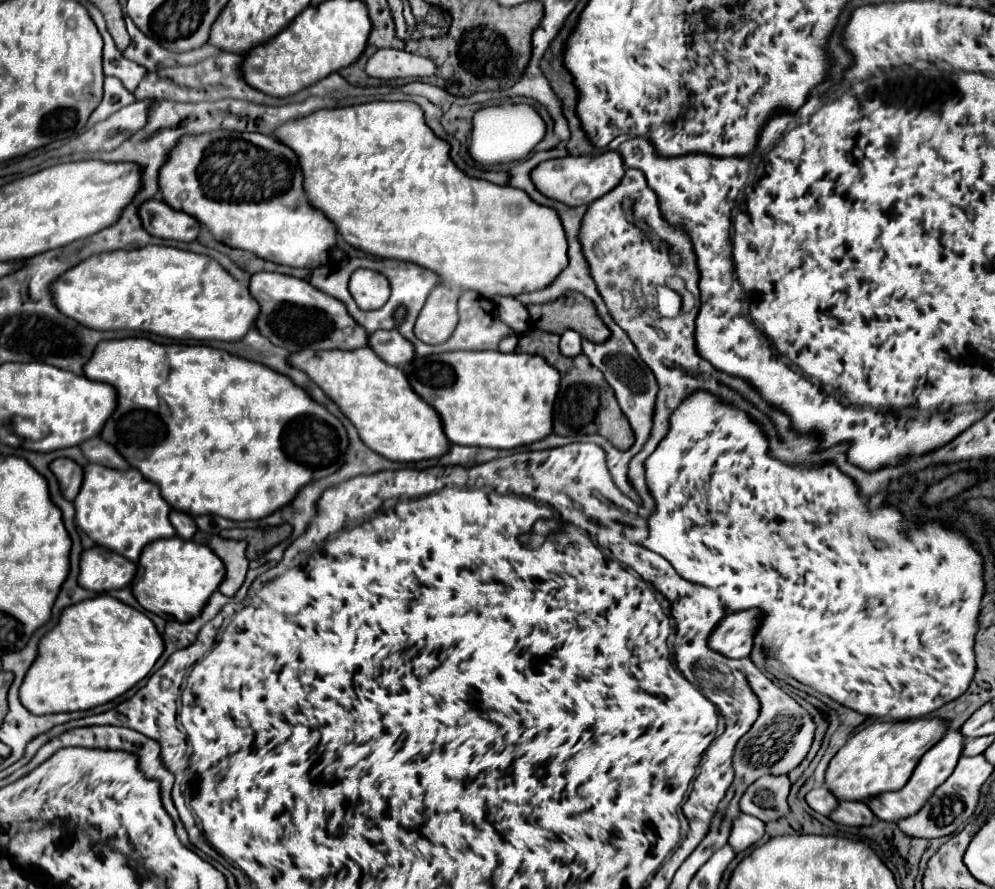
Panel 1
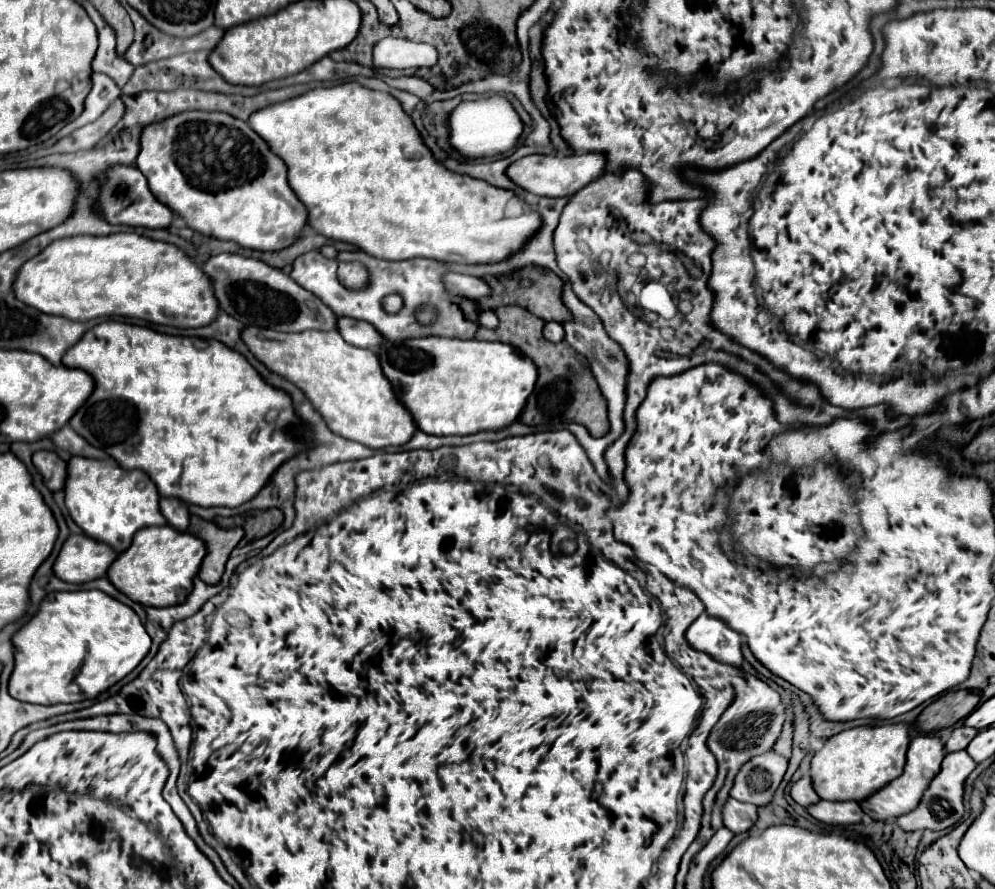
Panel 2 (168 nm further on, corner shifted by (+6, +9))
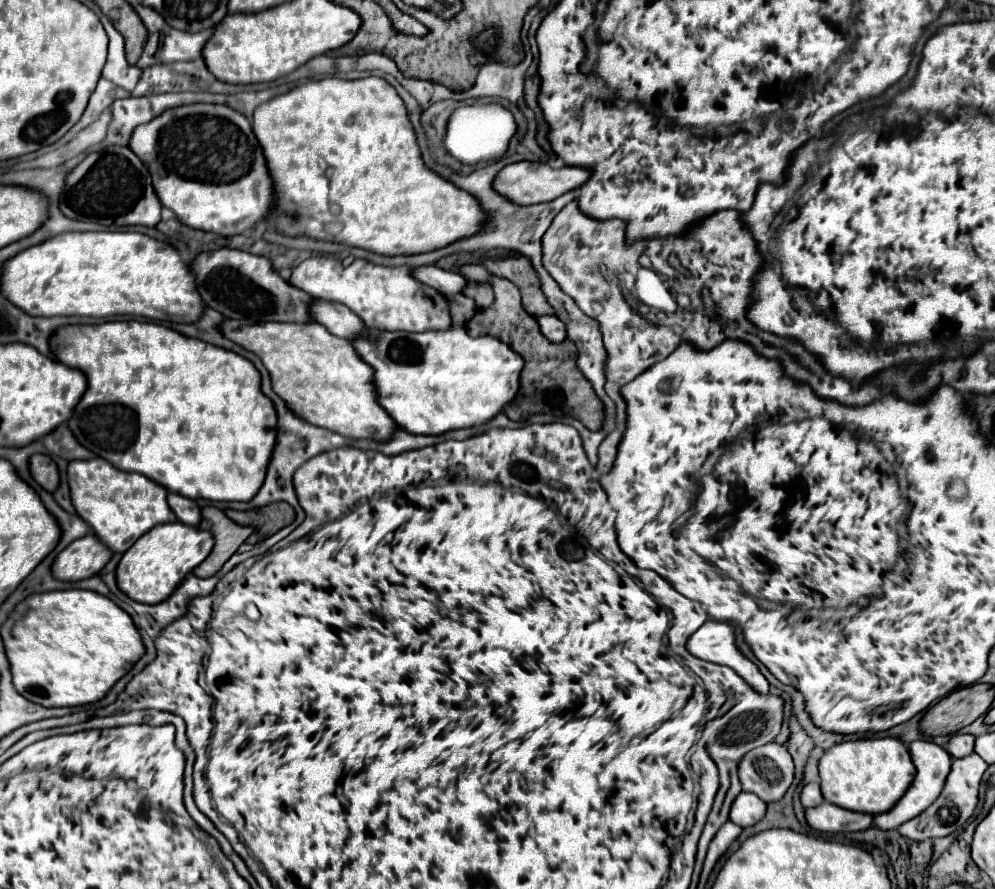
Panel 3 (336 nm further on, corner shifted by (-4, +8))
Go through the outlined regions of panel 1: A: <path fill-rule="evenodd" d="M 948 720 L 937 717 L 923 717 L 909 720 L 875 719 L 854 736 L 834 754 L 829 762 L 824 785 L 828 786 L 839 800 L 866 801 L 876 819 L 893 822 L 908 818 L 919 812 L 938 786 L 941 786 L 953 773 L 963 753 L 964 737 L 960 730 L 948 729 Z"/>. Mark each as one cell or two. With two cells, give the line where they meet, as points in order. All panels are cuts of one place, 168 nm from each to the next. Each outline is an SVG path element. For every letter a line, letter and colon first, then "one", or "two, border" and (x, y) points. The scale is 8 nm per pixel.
A: two, border (948, 729), (920, 758), (908, 780), (899, 789), (884, 791), (873, 795), (866, 801)

